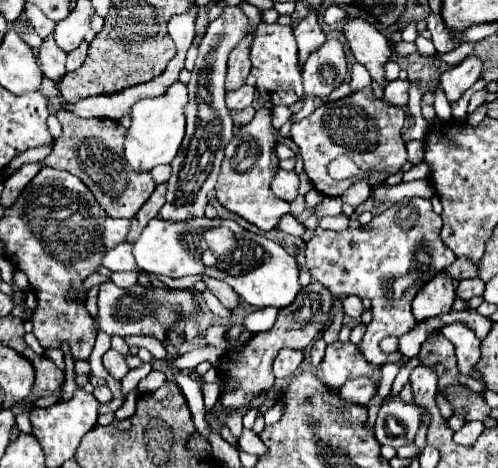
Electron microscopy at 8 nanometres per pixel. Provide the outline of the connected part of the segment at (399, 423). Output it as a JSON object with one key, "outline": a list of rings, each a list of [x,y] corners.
{"outline":[[[392,393],[392,401],[386,403],[376,419],[374,433],[378,443],[390,447],[402,447],[414,441],[418,427],[422,425],[424,411],[412,403],[398,403],[398,393]]]}

